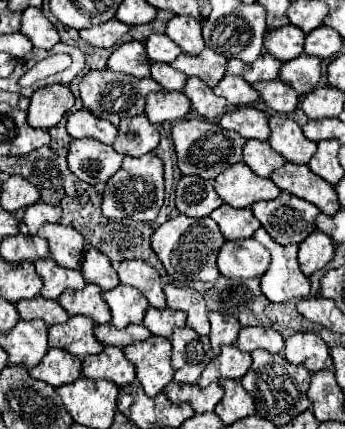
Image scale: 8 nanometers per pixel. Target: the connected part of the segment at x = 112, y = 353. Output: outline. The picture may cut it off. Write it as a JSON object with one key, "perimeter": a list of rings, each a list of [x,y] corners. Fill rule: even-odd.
{"perimeter":[[[105,347],[99,355],[89,355],[83,359],[83,375],[87,379],[107,379],[117,387],[135,383],[135,369],[125,359],[119,347]]]}

